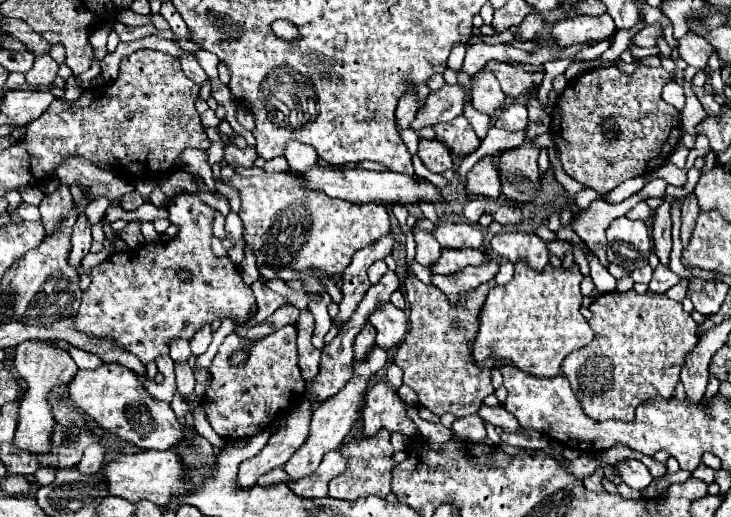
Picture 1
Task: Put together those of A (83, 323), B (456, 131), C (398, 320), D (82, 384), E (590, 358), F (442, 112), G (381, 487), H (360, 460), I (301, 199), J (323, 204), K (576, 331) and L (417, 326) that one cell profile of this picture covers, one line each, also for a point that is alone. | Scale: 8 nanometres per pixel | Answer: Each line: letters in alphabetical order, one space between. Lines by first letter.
A
B
C
D
E
F
G H
I J
K
L

